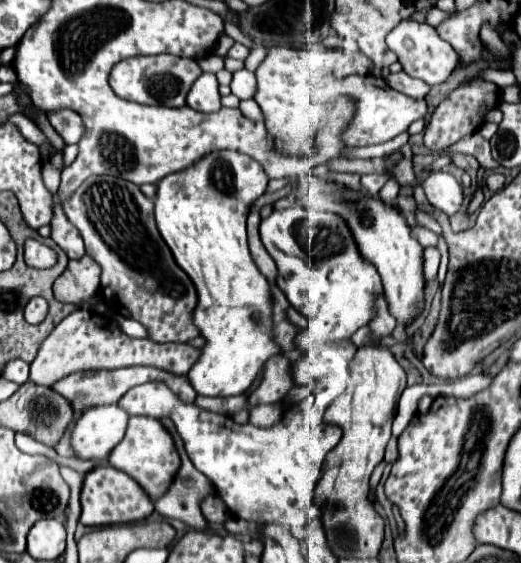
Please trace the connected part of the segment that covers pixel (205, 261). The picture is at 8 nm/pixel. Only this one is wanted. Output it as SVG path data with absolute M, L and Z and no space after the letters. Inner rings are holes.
M219 151L207 153L195 165L189 165L183 171L171 173L157 183L155 195L155 219L161 237L169 245L177 265L191 277L197 287L199 303L193 315L193 323L207 339L207 345L201 349L199 361L189 371L189 381L199 395L207 397L231 397L243 395L257 373L263 369L263 363L279 353L277 343L271 333L271 297L269 283L255 267L249 245L245 221L249 215L249 207L255 199L259 199L267 189L267 175L263 167L237 151Z

